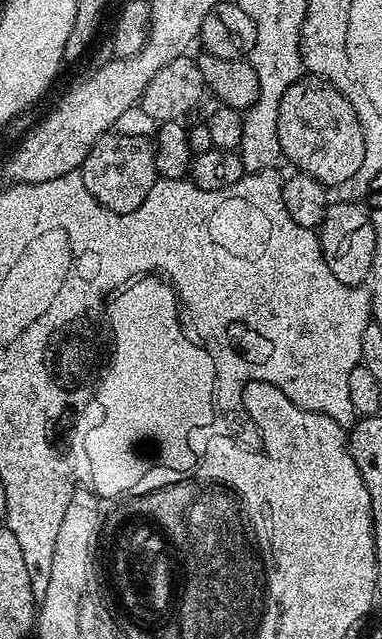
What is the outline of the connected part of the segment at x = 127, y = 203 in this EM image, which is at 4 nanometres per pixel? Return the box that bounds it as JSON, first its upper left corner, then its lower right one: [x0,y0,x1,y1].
[81,130,155,214]

